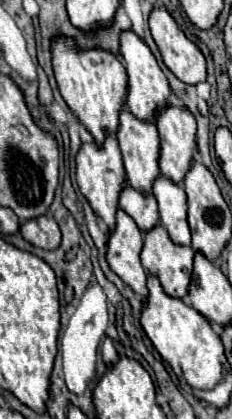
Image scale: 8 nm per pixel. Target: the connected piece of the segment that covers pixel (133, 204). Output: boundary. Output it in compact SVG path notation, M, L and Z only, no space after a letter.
M126 185L126 189L120 195L120 209L136 221L142 233L152 231L160 223L158 205L156 205L154 195L144 195L132 189L130 185Z

